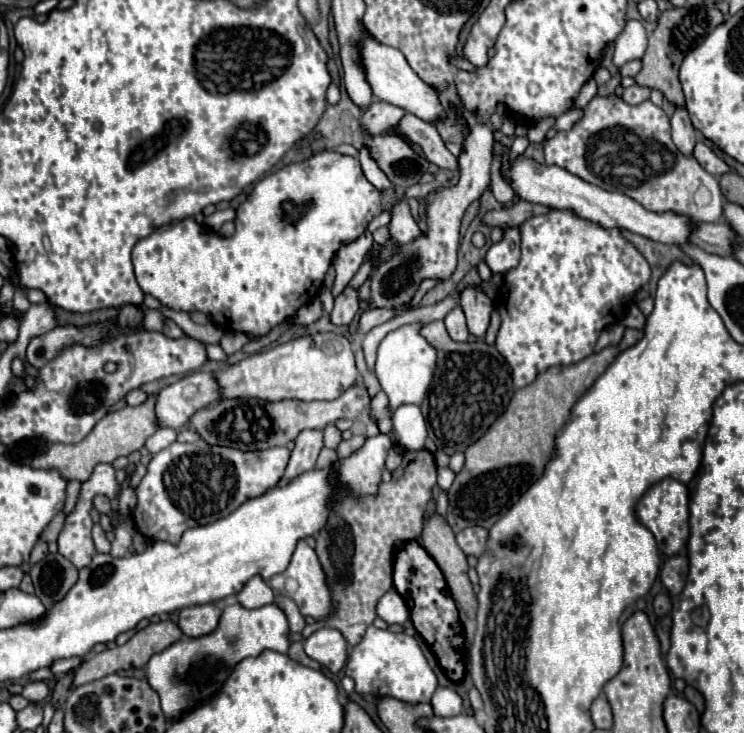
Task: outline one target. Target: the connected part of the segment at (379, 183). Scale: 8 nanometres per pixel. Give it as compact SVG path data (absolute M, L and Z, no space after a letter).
M364 144L364 146L360 148L360 156L358 156L358 158L360 158L360 164L362 164L362 170L364 170L366 178L368 178L380 192L386 192L386 190L390 190L390 188L396 190L396 186L388 180L388 176L380 170L378 162L372 158L368 144Z

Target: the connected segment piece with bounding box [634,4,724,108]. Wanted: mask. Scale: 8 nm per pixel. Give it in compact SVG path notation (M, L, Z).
M708 4L708 12L706 8L698 8L698 10L690 10L690 8L674 8L674 10L666 10L660 14L658 18L658 28L650 34L648 38L648 50L642 58L642 70L638 72L638 76L634 78L636 84L646 86L646 88L656 88L660 90L668 102L672 102L676 108L684 108L686 100L684 100L684 92L680 88L680 80L678 80L678 68L684 60L684 56L696 48L700 44L700 40L706 36L708 30L714 30L718 24L724 22L722 12Z

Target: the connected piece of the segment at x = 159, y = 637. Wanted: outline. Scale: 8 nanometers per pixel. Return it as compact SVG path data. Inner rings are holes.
M160 620L156 624L148 624L146 628L138 630L126 644L122 646L114 646L114 648L108 648L96 656L92 656L90 660L86 660L74 674L74 686L82 686L82 684L88 684L92 680L98 680L98 678L104 678L104 676L110 676L118 670L128 670L128 668L144 668L148 664L148 660L162 652L164 648L168 648L170 644L174 644L176 640L180 640L184 634L180 632L178 624L174 624L172 620Z

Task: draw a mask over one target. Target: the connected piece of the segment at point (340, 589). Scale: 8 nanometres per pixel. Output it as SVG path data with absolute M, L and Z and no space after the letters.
M428 450L418 452L406 452L402 458L402 466L392 472L390 482L382 482L376 496L368 498L354 498L348 488L336 488L334 492L334 506L328 516L326 528L316 536L316 554L320 558L320 564L326 572L326 582L334 592L334 598L338 600L338 612L328 622L316 622L312 626L306 626L302 630L302 638L308 638L314 630L322 626L332 626L344 634L348 644L358 644L366 632L368 626L376 620L376 604L378 600L394 588L394 556L400 550L402 544L418 540L424 528L424 514L432 496L432 488L436 486L436 464L434 456Z

